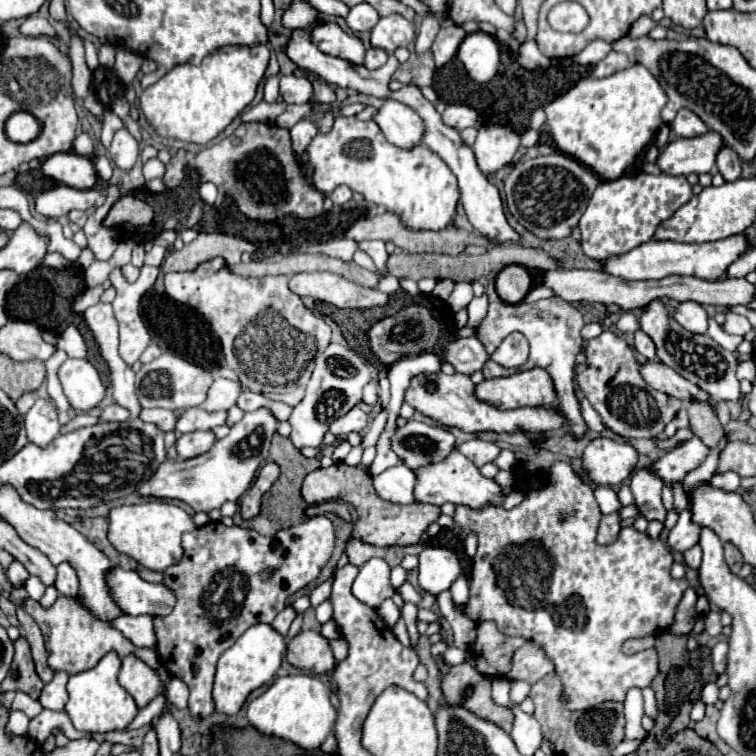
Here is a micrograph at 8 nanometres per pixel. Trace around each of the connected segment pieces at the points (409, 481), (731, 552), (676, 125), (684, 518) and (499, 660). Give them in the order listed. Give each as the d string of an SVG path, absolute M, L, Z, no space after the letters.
M402 465L390 467L390 471L384 471L382 475L372 477L372 481L374 481L376 493L382 499L400 503L400 505L416 503L416 497L414 497L416 475L406 467L402 467Z
M726 543L724 545L724 557L726 557L726 563L728 563L730 571L738 573L740 567L742 567L742 553L732 543Z
M686 109L678 111L678 115L670 127L676 133L676 137L700 137L700 135L708 133L708 127L702 123L702 119Z
M686 507L680 513L678 523L668 533L668 545L674 551L686 551L686 549L690 549L692 545L698 543L698 535L700 535L700 525L692 523L692 519L690 519L690 507Z
M484 621L478 625L478 641L472 653L478 659L478 671L490 677L500 677L510 669L510 655L522 647L526 639L508 637L498 631L494 621Z

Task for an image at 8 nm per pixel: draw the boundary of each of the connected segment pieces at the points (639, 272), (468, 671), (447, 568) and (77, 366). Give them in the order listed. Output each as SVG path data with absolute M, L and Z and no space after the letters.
M734 235L730 239L720 239L718 243L702 243L702 245L686 245L674 241L648 241L642 243L628 253L612 255L602 261L606 273L626 279L626 281L642 281L642 279L662 279L668 275L692 275L706 281L716 281L724 275L728 265L738 259L748 249L748 241L742 235Z
M468 663L452 667L442 679L442 695L450 707L464 707L474 715L512 731L514 717L506 707L500 707L490 697L490 679L478 673Z
M424 547L418 559L418 583L428 593L438 595L462 573L458 557L444 547Z
M66 359L58 369L58 379L76 411L88 411L96 407L106 393L98 371L88 359Z

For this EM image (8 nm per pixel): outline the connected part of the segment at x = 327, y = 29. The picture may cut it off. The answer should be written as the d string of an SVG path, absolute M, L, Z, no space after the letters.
M328 19L320 21L316 27L310 29L310 37L312 37L312 43L322 53L342 57L354 65L362 65L362 61L364 61L362 41L358 37L342 31L334 21L328 21Z

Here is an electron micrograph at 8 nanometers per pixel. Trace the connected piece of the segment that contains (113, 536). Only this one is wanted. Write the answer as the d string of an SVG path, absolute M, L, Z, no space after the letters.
M148 501L140 505L114 507L108 515L108 521L110 521L108 529L110 543L120 553L136 559L142 567L152 571L164 571L166 567L178 563L184 557L182 535L186 531L196 529L192 517L184 509L166 501Z

